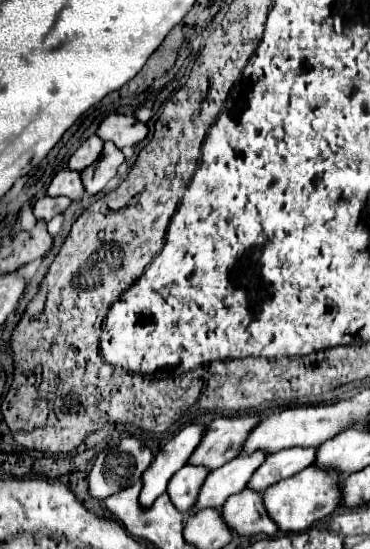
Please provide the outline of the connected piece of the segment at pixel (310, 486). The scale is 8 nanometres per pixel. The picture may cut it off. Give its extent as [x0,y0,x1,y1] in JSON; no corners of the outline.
[261,467,343,533]

